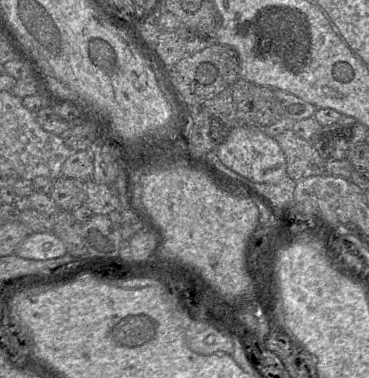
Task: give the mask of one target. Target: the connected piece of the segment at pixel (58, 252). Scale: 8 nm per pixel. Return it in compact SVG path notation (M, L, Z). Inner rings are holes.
M30 233L16 248L17 256L31 260L48 260L66 255L64 243L53 233Z

